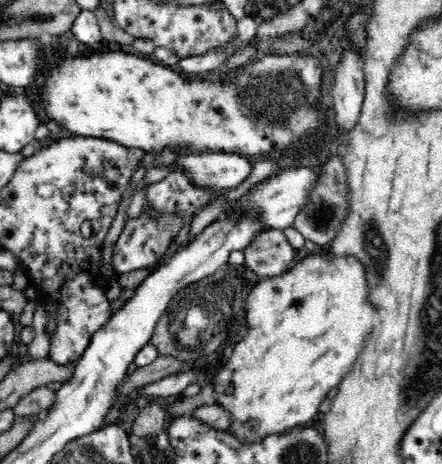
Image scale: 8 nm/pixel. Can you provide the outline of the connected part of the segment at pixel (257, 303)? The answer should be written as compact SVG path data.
M322 250L322 252L310 252L306 257L296 261L293 265L280 275L273 277L265 277L257 279L256 281L248 281L245 293L245 307L248 323L248 334L235 344L231 358L225 362L225 365L218 371L213 379L216 379L214 397L219 399L217 404L226 407L232 413L232 426L228 428L230 433L251 441L252 439L259 439L266 436L268 433L277 433L291 429L292 427L299 427L308 420L320 416L318 407L320 402L328 396L328 392L332 388L336 388L348 376L348 372L352 372L366 338L376 332L380 328L380 309L368 299L368 277L366 277L366 267L364 263L356 257L356 255L336 255L330 250Z

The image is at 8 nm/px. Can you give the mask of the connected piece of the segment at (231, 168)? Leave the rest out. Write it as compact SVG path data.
M200 152L182 157L178 166L172 169L190 170L198 187L234 189L250 175L252 160L236 152Z

